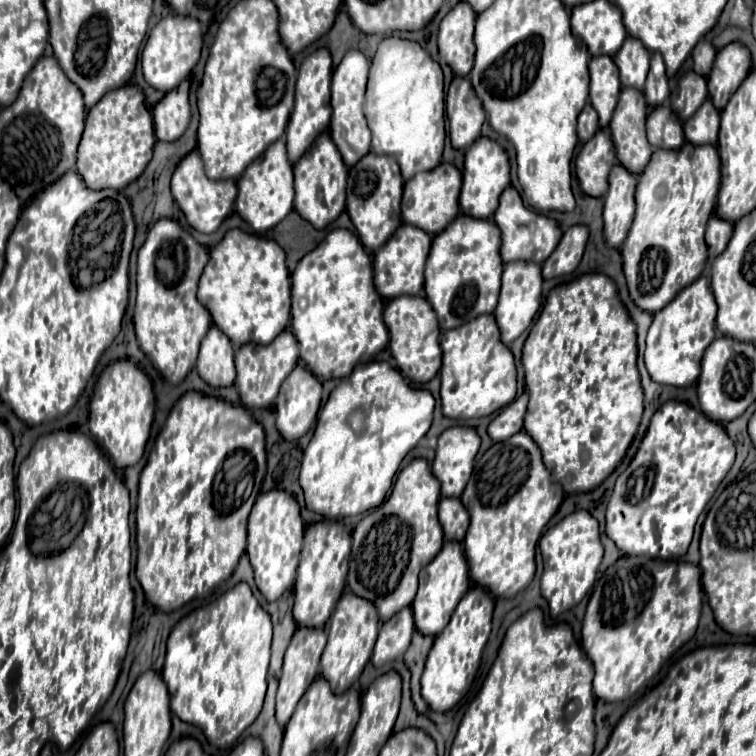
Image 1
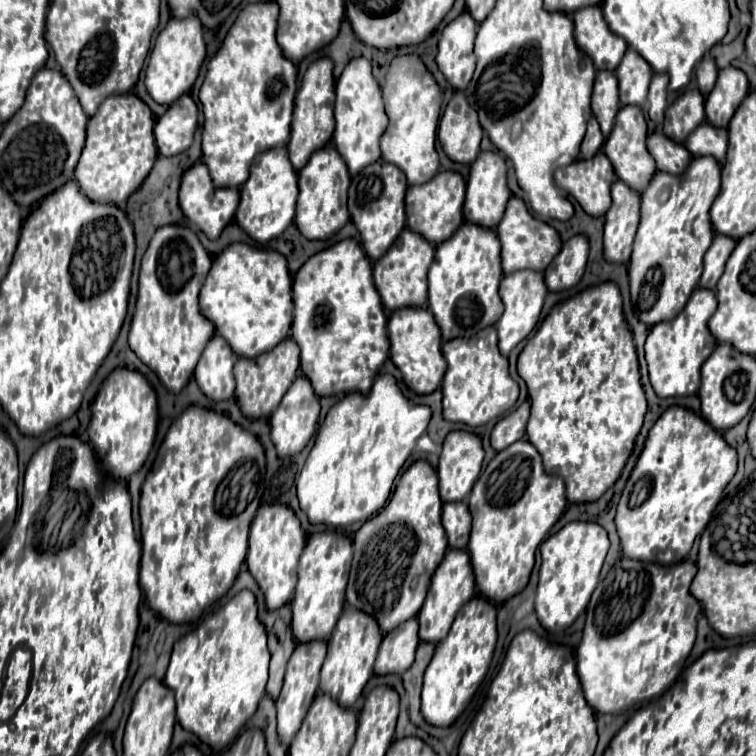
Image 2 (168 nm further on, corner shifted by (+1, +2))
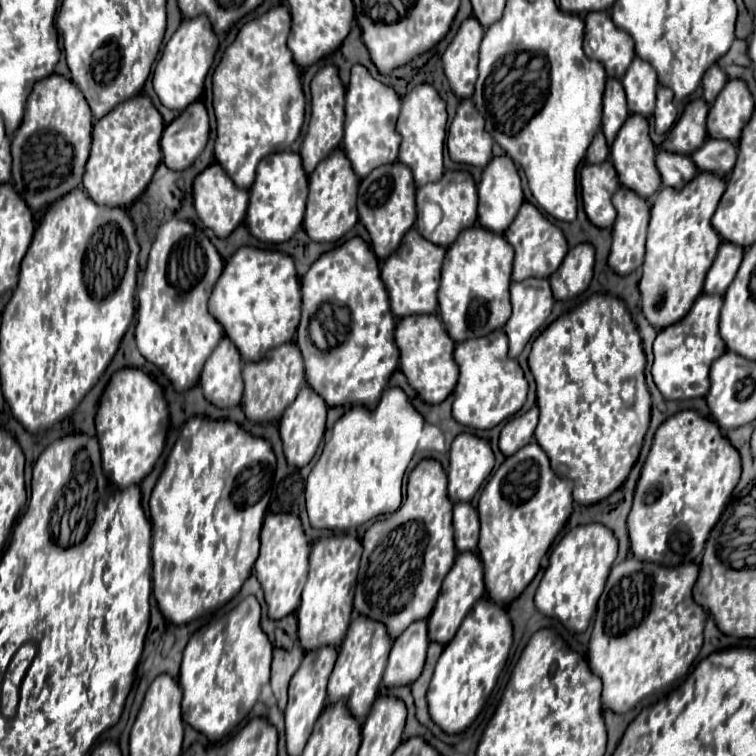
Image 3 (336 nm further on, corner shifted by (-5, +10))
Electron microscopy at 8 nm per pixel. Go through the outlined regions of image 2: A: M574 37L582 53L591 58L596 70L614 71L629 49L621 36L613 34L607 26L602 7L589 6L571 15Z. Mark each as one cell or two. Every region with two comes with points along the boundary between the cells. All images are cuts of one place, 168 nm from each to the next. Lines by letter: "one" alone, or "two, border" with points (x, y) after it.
A: one

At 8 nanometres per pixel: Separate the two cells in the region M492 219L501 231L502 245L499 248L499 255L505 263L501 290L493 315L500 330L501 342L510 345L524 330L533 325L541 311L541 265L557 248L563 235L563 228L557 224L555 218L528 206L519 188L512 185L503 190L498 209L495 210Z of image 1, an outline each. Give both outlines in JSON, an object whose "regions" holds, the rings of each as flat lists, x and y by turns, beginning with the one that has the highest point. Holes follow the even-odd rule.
{"regions":[[[512,185,503,190,498,209,495,210,492,219,501,231,502,245,499,248,499,255,503,263,524,260,542,265,557,248,563,235,563,228,557,224,555,218,548,217,547,214,535,211,528,206,519,188,514,188]],[[524,260,505,263,501,277,501,290,493,313,504,345,510,345,524,330,533,325,542,307,542,281,541,265]]]}

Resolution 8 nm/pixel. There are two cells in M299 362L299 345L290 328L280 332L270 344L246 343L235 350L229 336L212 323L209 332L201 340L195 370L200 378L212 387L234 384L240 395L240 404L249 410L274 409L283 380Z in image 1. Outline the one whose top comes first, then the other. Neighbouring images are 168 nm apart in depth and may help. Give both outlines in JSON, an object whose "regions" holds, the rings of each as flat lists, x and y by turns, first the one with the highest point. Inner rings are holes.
{"regions":[[[212,323,209,332,201,340,195,370,198,371,200,378,212,387,231,386,234,379,236,379,235,351,233,342,230,341,229,336,226,336,225,332,222,332,216,324]],[[290,328,280,332,270,344,246,343,239,347,235,351,236,379,233,384,240,395,240,404,249,410,274,409,283,380,299,362,299,345]]]}

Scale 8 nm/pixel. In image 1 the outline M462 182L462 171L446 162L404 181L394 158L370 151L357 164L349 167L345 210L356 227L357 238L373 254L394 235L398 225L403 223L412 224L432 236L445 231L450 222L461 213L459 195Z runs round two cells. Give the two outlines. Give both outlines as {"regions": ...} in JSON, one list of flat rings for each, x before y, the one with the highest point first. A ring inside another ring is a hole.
{"regions":[[[370,151,357,164,349,167,345,210,356,227,357,238,371,254,378,251,394,235,398,225,403,224,401,198,404,183,397,161,390,156]],[[441,162,437,168,420,172,410,180,405,181,401,198,401,217,403,223,412,224,422,231,437,235,449,227,450,222,461,213,459,195,463,182,463,173,454,164]]]}

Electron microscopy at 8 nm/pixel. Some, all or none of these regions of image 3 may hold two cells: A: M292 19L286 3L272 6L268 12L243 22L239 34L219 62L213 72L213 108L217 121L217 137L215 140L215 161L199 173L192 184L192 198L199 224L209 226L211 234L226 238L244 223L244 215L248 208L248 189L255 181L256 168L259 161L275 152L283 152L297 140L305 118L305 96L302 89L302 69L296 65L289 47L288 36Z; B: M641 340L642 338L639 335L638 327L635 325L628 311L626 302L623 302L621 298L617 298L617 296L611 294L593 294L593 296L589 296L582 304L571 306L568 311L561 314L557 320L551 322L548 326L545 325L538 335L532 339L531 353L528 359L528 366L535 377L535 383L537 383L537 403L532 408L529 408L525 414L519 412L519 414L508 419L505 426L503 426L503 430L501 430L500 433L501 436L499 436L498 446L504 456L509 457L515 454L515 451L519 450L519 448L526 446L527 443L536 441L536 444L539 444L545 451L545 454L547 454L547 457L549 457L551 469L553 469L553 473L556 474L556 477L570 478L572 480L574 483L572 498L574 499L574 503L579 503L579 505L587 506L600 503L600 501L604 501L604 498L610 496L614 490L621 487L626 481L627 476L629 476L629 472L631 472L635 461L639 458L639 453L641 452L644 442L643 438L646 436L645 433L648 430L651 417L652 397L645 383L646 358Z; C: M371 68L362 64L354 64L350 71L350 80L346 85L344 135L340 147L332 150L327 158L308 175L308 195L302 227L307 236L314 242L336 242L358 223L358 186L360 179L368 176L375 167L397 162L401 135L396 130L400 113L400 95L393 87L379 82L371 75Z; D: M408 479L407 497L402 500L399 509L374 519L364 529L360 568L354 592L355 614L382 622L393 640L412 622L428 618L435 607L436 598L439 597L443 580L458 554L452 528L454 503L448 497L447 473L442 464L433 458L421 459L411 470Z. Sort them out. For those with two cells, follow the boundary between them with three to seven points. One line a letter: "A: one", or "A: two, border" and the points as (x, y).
A: two, border (216, 160), (236, 185), (247, 190)
B: two, border (536, 404), (538, 416), (533, 430), (534, 440)
C: two, border (341, 146), (352, 169), (360, 178)
D: one

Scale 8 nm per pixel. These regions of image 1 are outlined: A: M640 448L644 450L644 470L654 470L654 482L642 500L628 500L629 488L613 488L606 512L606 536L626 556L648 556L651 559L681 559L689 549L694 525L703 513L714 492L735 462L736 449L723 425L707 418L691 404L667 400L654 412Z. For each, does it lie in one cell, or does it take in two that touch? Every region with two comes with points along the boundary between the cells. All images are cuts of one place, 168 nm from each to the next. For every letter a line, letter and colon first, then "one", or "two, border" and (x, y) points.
A: one

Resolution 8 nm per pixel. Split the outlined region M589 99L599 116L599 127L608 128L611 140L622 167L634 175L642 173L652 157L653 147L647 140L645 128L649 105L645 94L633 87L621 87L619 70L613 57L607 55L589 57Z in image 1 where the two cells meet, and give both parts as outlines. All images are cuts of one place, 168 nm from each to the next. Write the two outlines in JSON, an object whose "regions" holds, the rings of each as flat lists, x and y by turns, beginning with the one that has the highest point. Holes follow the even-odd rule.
{"regions":[[[589,57,589,99,599,116,599,127,608,128,621,90,619,70,613,57]],[[621,87,616,109,614,109,612,119,609,122,608,129,611,140,614,142,617,160,622,164,622,167,628,169,634,175,642,173,652,157,653,147,647,140,645,128,649,108,643,91,633,87]]]}

